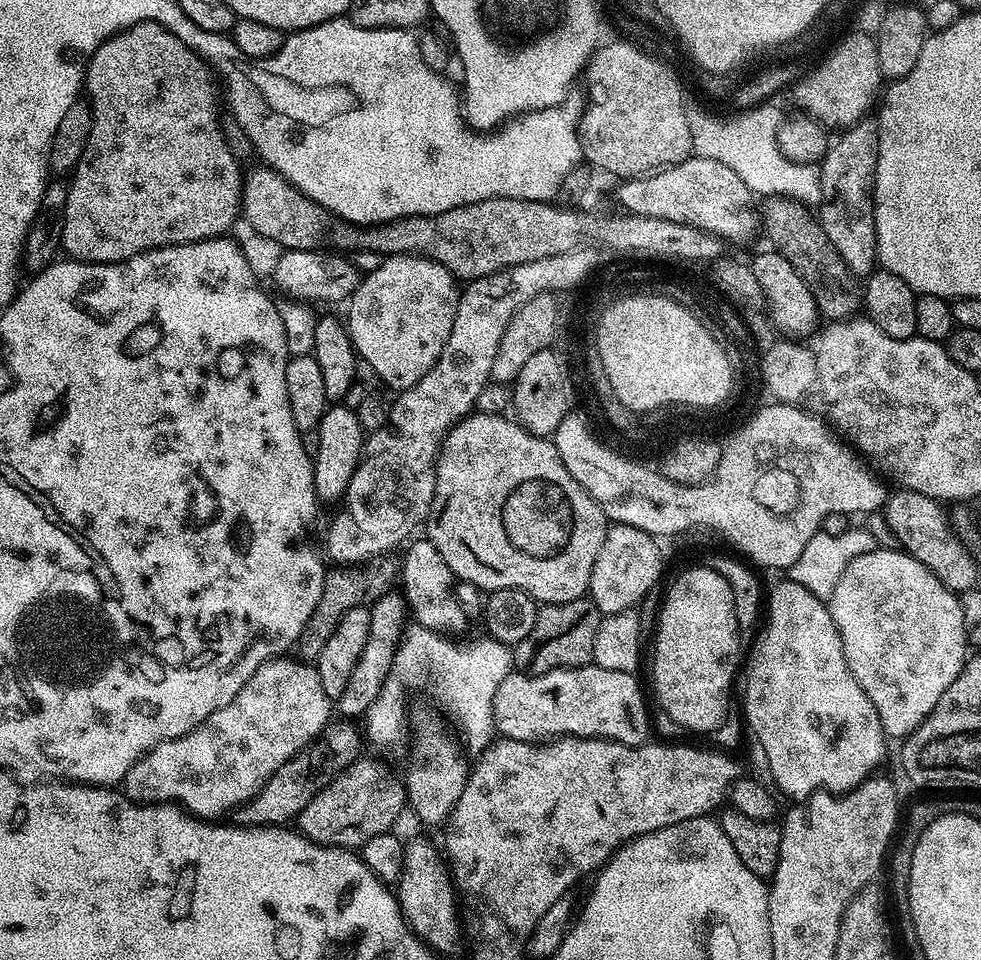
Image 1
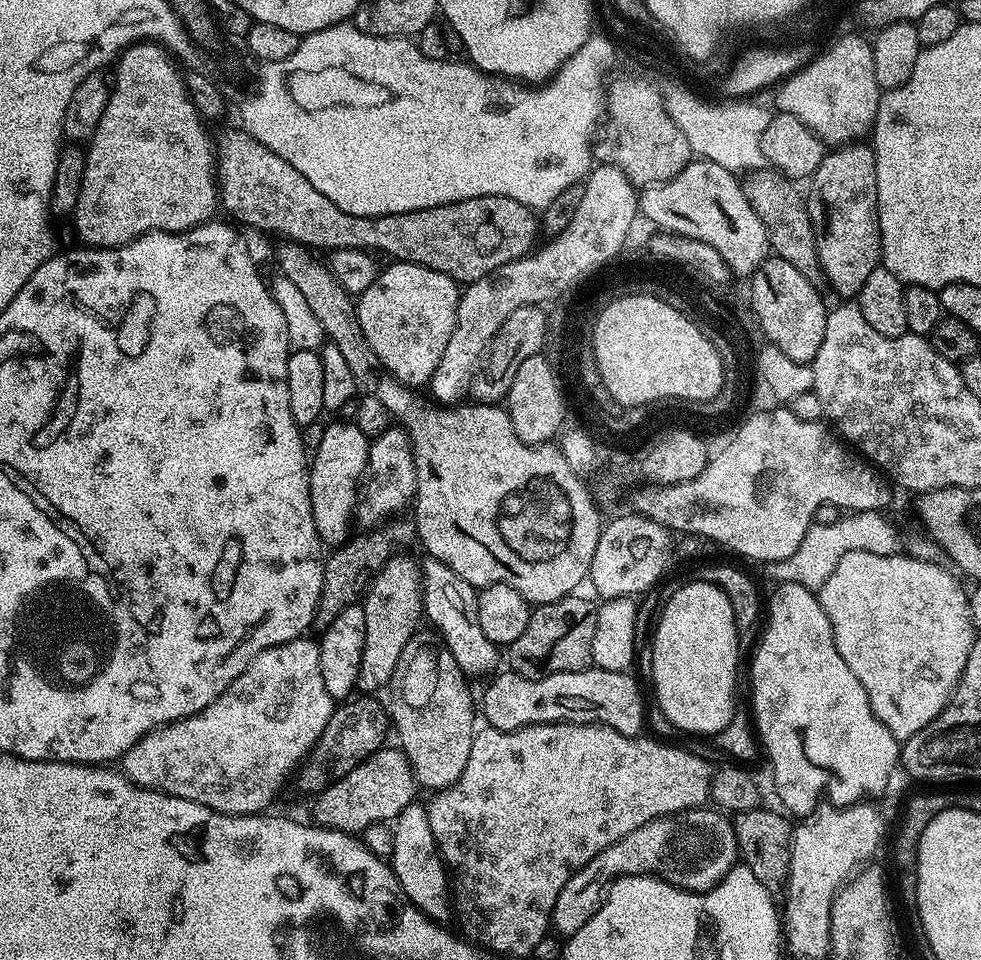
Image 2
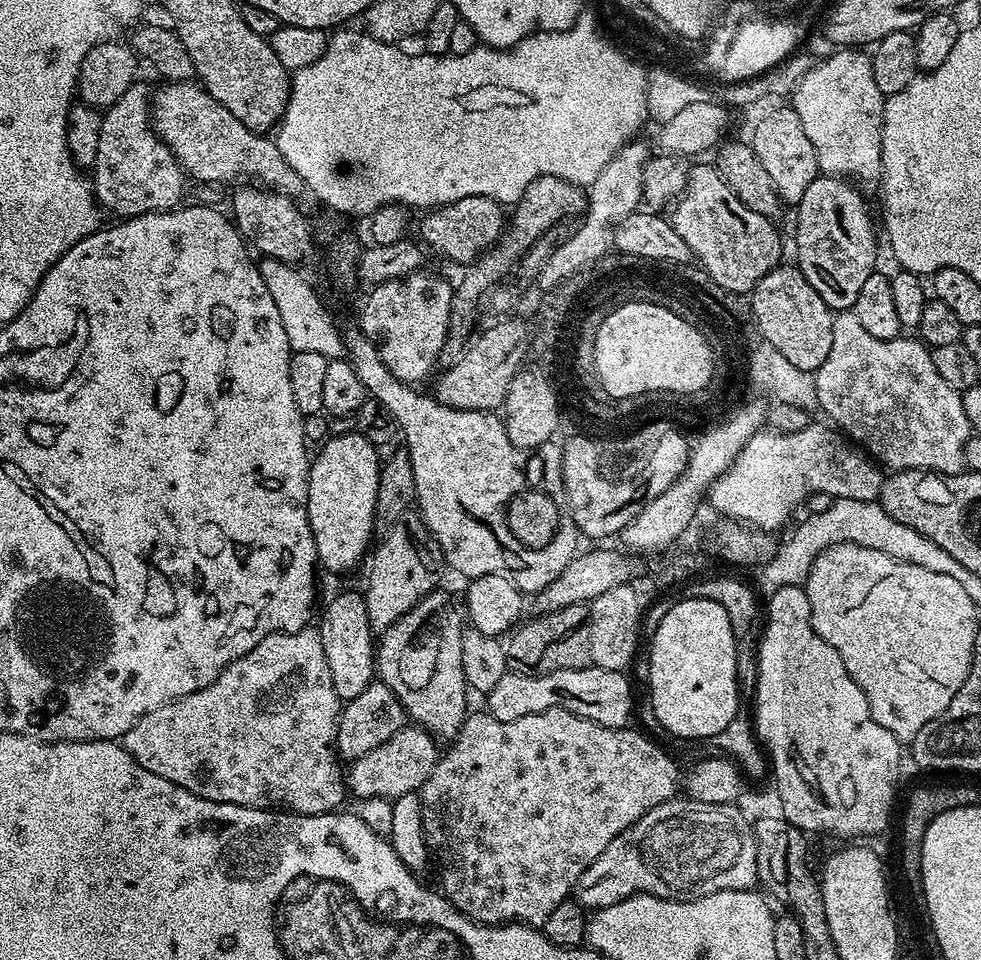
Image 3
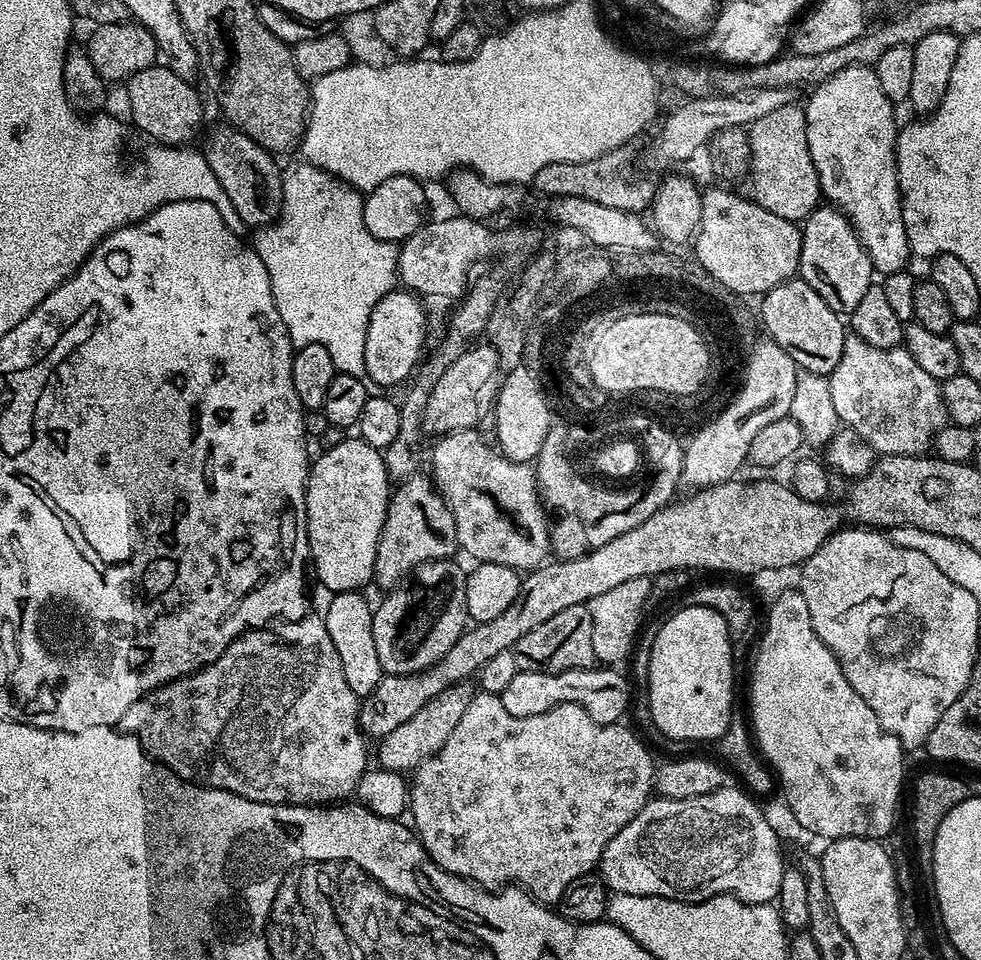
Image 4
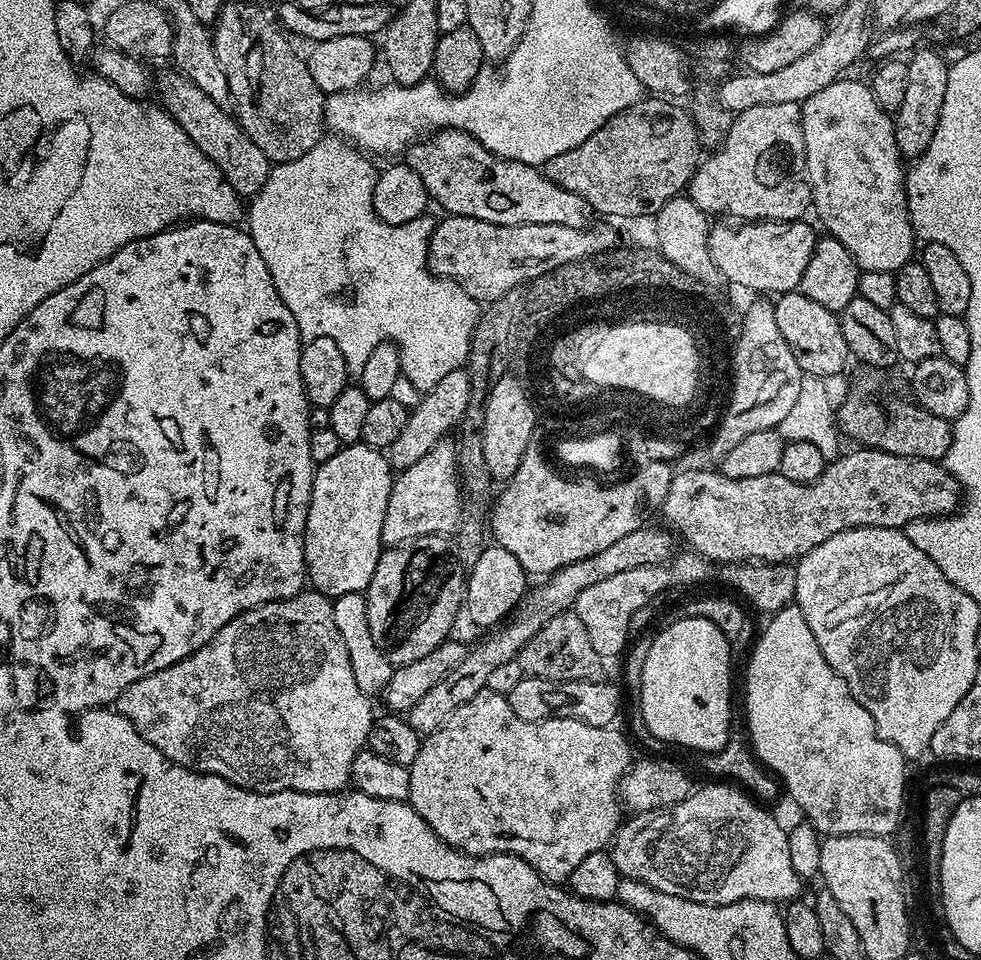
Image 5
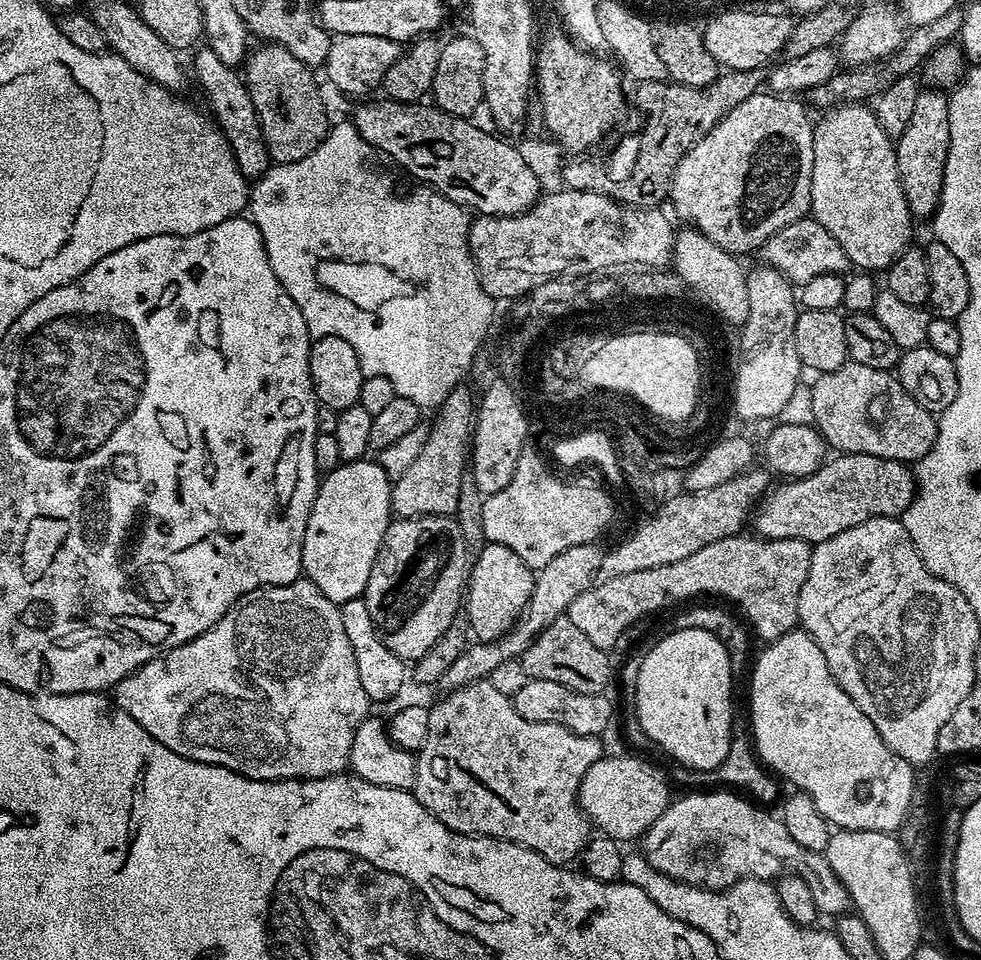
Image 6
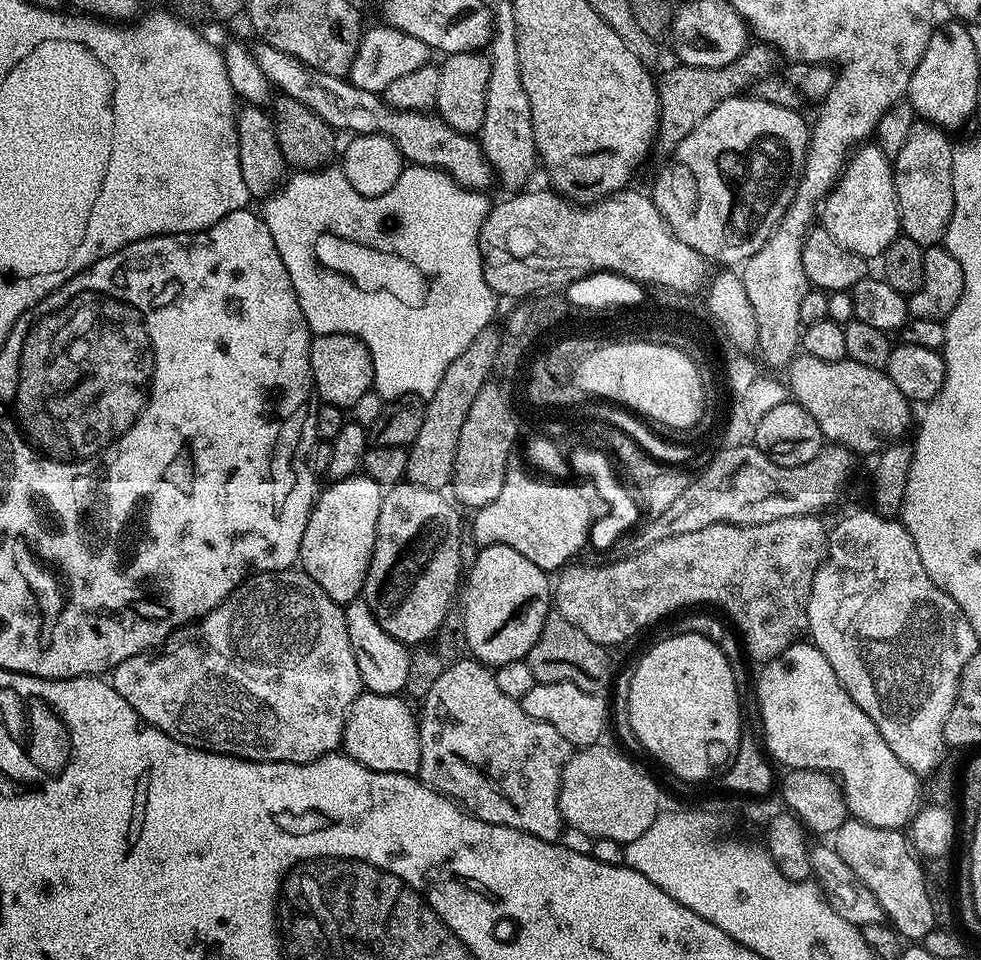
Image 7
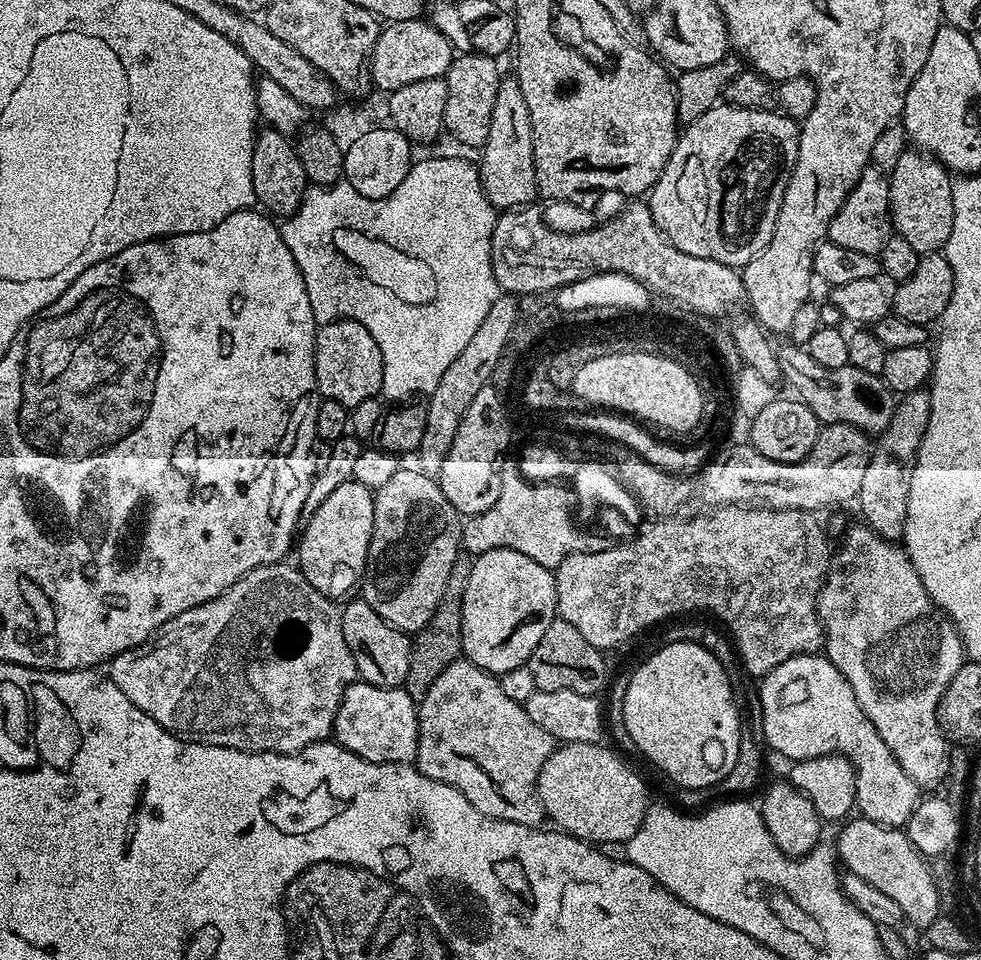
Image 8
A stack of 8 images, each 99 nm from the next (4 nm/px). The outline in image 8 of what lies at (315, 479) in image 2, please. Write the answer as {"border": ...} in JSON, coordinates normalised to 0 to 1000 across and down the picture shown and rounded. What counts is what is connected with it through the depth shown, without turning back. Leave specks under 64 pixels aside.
{"border":[[[357,499],[345,506],[345,510],[340,510],[340,515],[336,515],[336,519],[324,527],[320,540],[309,547],[304,563],[304,591],[320,615],[339,627],[351,627],[362,618],[359,617],[362,613],[364,616],[368,611],[371,591],[375,588],[375,566],[379,559],[380,544],[380,509],[369,506],[364,500]]]}

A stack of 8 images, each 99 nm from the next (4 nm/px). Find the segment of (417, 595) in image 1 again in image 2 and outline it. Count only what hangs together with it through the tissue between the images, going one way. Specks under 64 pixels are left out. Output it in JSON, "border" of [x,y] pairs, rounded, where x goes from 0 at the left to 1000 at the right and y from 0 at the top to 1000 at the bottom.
{"border":[[[436,581],[430,588],[430,607],[432,610],[432,642],[440,645],[439,653],[451,664],[453,671],[463,681],[463,690],[478,706],[493,704],[497,706],[507,699],[506,691],[512,688],[511,676],[495,660],[491,660],[491,652],[485,650],[485,643],[469,630],[469,617],[471,605],[469,601],[451,585]]]}

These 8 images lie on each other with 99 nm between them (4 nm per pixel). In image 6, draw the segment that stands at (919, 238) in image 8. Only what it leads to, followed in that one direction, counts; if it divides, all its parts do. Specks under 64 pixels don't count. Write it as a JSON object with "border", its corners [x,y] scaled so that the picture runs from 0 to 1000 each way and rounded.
{"border":[[[940,94],[936,106],[932,109],[932,120],[928,131],[919,135],[912,147],[915,181],[919,198],[924,202],[926,217],[931,226],[949,226],[958,214],[960,190],[964,177],[964,165],[968,154],[968,127],[966,126],[966,100],[958,94]]]}

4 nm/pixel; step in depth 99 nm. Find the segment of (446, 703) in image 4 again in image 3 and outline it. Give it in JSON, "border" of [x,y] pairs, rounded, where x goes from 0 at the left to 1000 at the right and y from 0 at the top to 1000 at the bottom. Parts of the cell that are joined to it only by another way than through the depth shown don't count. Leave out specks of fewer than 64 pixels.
{"border":[[[413,756],[406,760],[389,777],[377,781],[377,785],[369,785],[369,790],[358,793],[353,804],[353,821],[363,828],[364,834],[373,831],[389,831],[402,834],[410,827],[425,824],[438,810],[444,793],[449,791],[450,780],[444,780],[445,768],[427,756]]]}

